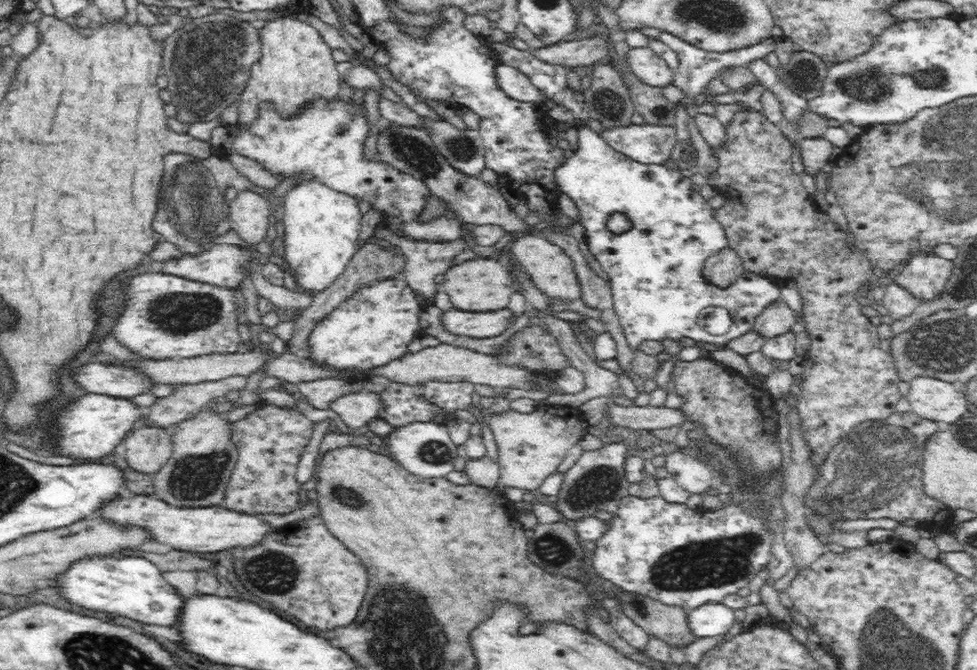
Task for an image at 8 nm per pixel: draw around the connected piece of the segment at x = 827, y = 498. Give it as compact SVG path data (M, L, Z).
M893 411L882 420L862 423L857 430L854 430L847 438L841 439L830 450L824 466L818 468L814 477L814 486L810 488L810 493L804 496L806 511L814 510L818 514L838 514L838 518L842 521L892 518L901 523L906 520L916 520L924 534L950 534L950 530L947 529L953 523L954 510L936 498L927 496L923 488L922 454L926 452L926 444L932 436L946 429L948 429L946 423L936 423L920 418L911 411L904 413Z

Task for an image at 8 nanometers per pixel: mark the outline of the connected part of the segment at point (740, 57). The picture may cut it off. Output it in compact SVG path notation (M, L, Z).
M662 30L658 36L656 36L655 40L659 40L667 46L674 50L678 57L681 59L681 66L675 71L675 75L673 76L673 81L671 84L674 84L682 94L684 94L684 98L682 98L681 102L686 102L686 104L692 104L692 106L698 106L696 104L696 98L700 96L700 92L702 92L702 88L712 80L712 78L716 78L720 69L726 67L734 67L734 66L748 66L752 60L756 60L756 58L765 58L768 54L774 52L776 38L770 36L766 38L766 40L755 44L755 46L747 47L741 50L734 50L730 52L708 52L699 48L698 46L694 46L689 42L682 40L680 37Z

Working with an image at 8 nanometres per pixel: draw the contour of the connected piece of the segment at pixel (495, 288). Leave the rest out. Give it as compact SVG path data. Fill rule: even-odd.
M478 257L463 264L452 266L443 274L444 282L440 287L452 302L454 309L470 312L486 312L503 309L508 306L510 296L515 292L514 280L504 264L492 258Z

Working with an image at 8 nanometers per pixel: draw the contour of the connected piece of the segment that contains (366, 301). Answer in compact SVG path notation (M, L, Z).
M389 277L363 286L314 328L305 355L336 369L371 368L388 364L408 353L408 346L421 334L416 323L425 305L402 277Z

